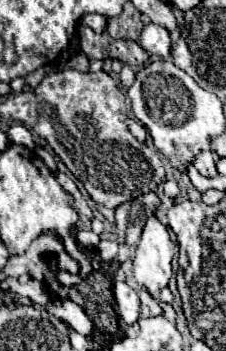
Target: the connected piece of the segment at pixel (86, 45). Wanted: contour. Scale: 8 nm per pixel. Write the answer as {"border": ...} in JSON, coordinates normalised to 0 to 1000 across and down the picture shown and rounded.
{"border":[[[354,71],[354,140],[407,168],[522,168],[575,191],[642,182],[659,157],[575,111],[496,111],[469,88],[416,94],[389,71]]]}

